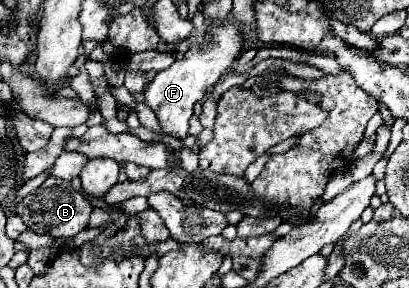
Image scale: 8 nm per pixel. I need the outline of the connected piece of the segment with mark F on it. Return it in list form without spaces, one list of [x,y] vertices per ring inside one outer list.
[[[221,21],[221,25],[213,23],[205,31],[205,39],[203,39],[201,47],[193,45],[183,55],[183,59],[175,61],[169,69],[157,73],[157,77],[145,91],[145,97],[147,97],[145,103],[155,111],[157,119],[163,127],[163,133],[171,133],[173,137],[187,135],[189,117],[193,115],[193,105],[197,103],[197,99],[203,97],[205,89],[211,87],[213,83],[217,83],[221,73],[225,73],[231,67],[231,63],[243,51],[243,45],[245,45],[243,33],[239,31],[239,27],[235,23],[231,23],[231,21]]]

